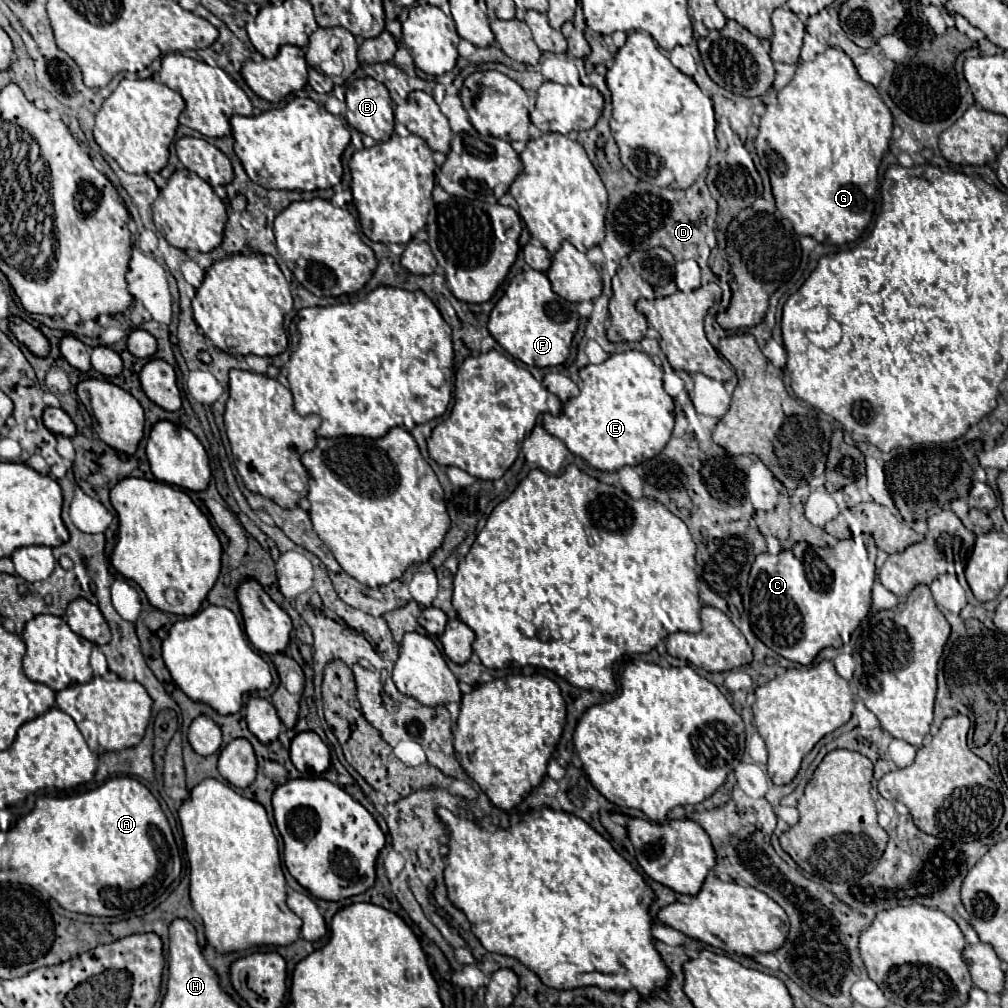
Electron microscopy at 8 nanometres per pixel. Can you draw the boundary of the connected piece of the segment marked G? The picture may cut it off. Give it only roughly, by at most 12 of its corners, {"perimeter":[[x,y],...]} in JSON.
{"perimeter":[[841,48],[777,62],[753,144],[799,236],[855,242],[893,116]]}

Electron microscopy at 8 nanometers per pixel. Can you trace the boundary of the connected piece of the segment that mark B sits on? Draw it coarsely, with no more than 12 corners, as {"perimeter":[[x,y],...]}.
{"perimeter":[[349,84],[345,120],[375,142],[393,134],[387,88]]}

